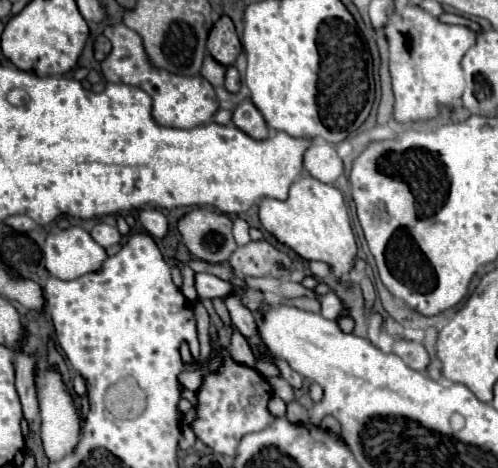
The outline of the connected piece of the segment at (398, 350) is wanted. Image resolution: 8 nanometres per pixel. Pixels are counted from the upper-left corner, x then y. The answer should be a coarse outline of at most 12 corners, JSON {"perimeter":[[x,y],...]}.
{"perimeter":[[394,342],[398,354],[412,370],[426,372],[430,356],[418,342]]}

